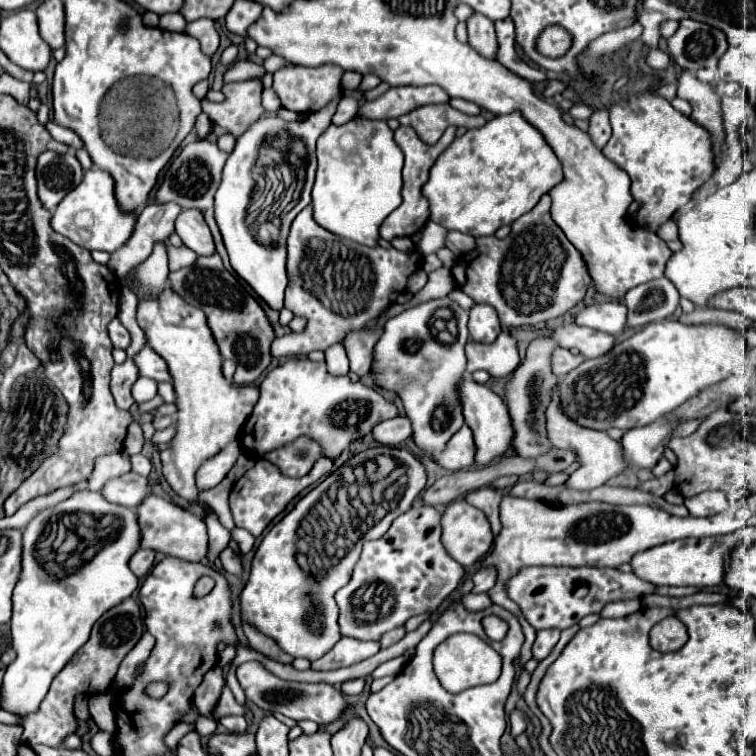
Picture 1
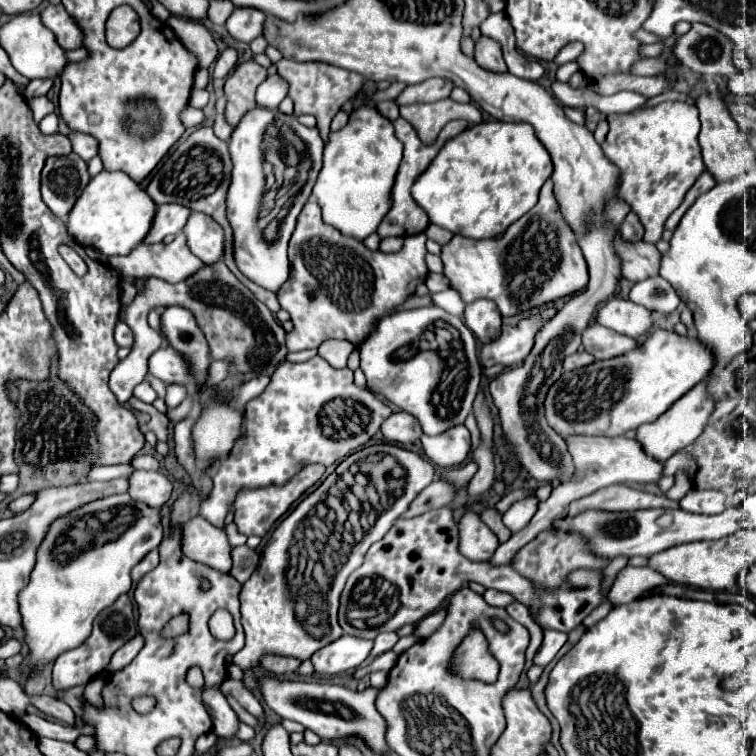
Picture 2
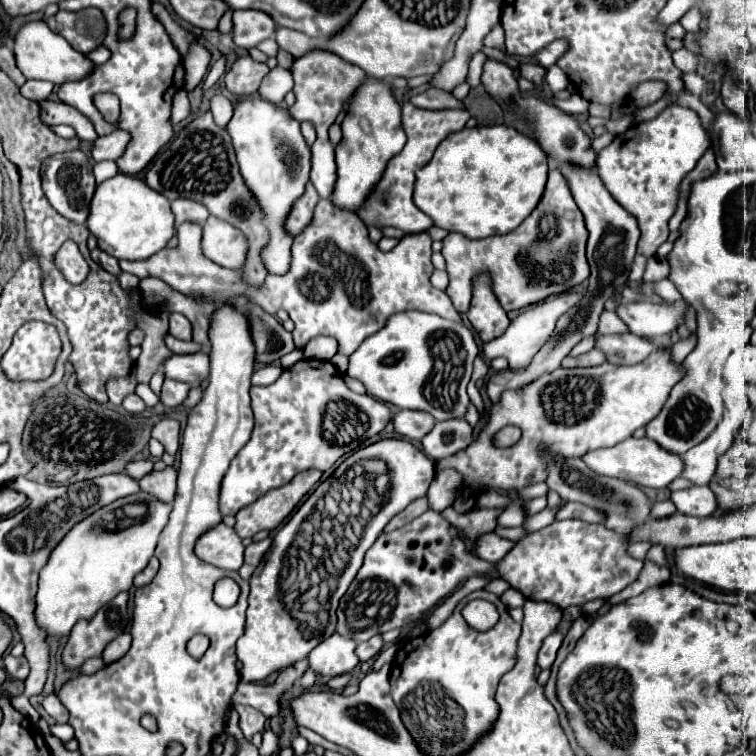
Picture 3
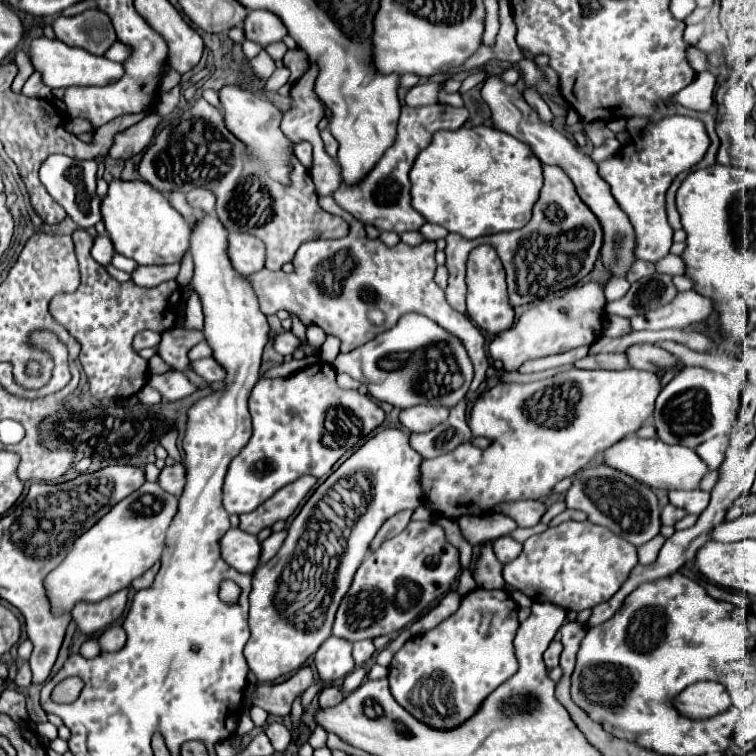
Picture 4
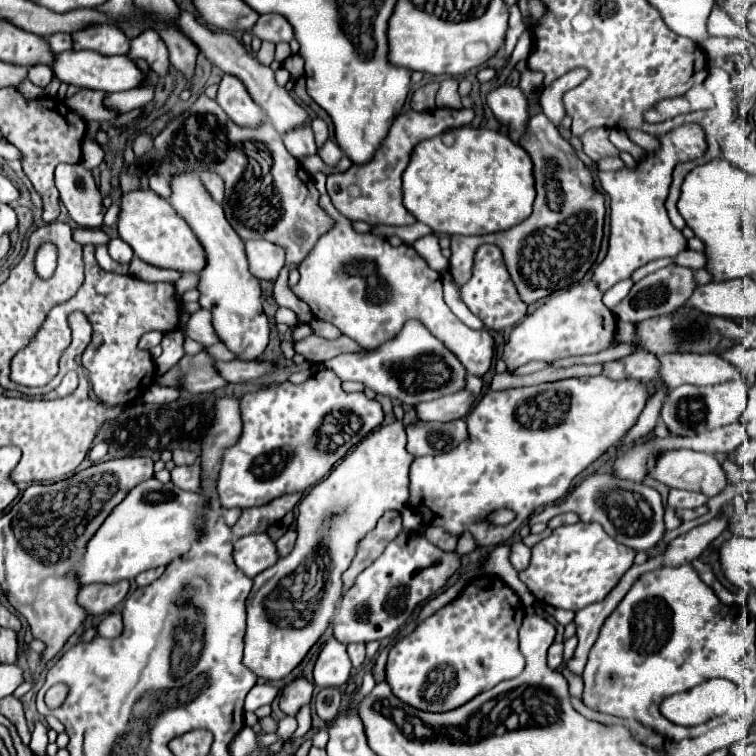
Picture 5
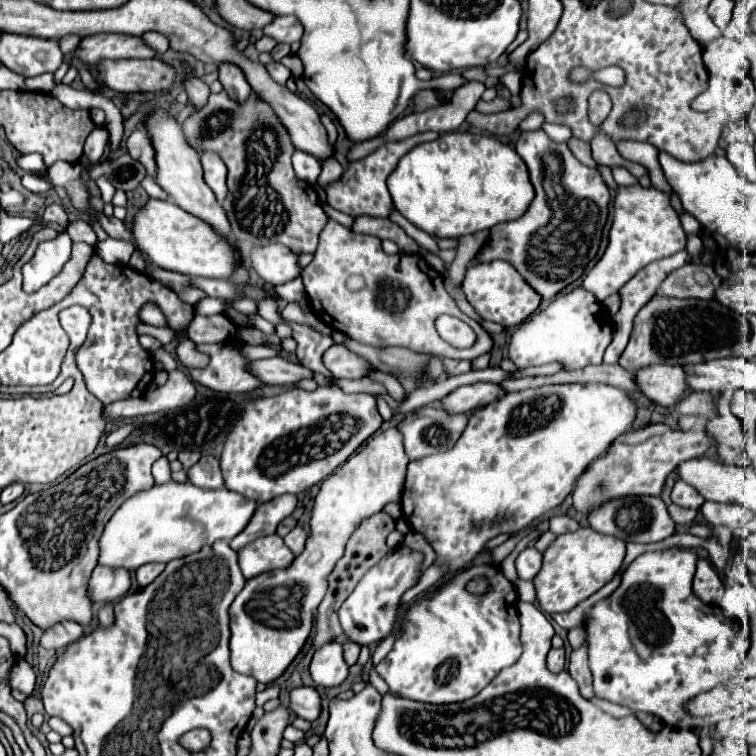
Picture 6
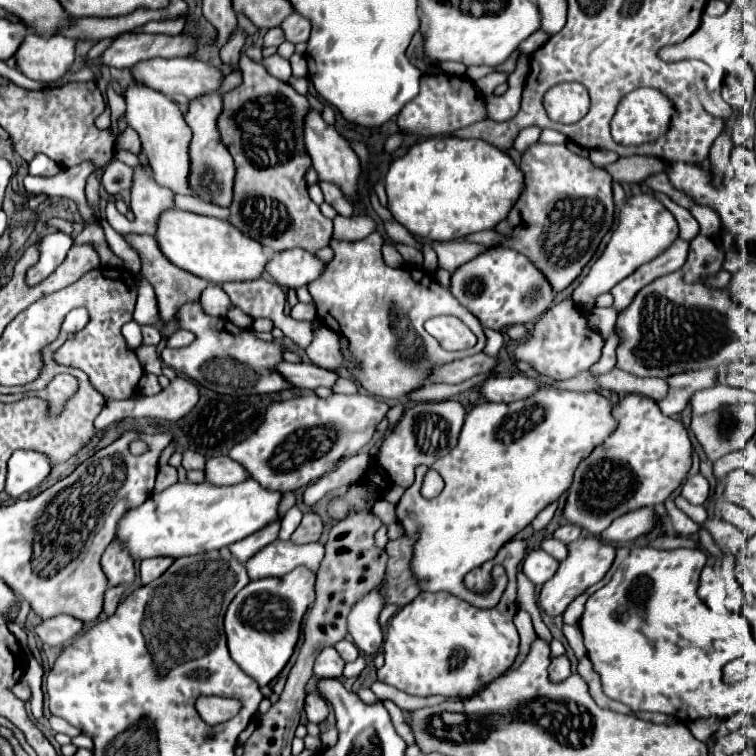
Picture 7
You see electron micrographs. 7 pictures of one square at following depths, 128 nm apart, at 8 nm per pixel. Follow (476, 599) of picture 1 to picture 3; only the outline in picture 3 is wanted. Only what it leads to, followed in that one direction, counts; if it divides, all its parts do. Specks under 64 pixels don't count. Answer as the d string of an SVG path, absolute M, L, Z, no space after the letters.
M508 588L502 596L500 596L502 604L508 606L508 608L516 608L516 606L522 606L524 604L524 596L520 592L516 592L514 588Z

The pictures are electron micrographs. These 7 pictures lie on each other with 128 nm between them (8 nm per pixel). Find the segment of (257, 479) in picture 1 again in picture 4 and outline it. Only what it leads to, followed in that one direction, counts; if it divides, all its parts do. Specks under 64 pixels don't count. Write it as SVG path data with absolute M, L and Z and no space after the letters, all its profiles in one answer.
M300 476L296 482L284 486L280 492L260 504L260 508L240 514L240 528L248 534L258 534L262 528L270 528L274 522L290 518L314 484L314 476Z

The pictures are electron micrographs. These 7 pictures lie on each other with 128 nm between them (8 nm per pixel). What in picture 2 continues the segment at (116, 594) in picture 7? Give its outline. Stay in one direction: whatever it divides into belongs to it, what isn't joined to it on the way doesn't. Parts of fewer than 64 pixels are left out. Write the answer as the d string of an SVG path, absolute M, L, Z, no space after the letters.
M138 634L138 636L134 636L134 640L124 644L124 648L120 648L120 652L116 652L116 656L112 656L112 660L108 664L108 674L114 674L114 672L120 672L122 668L126 668L142 648L144 648L144 636Z

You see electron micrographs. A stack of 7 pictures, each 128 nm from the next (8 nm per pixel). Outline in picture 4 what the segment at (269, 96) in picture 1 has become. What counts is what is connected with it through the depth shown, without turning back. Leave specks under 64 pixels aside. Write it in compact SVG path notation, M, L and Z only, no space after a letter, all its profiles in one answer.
M276 68L274 74L266 80L266 86L264 86L266 92L278 92L288 82L288 78L290 78L290 72L286 68Z

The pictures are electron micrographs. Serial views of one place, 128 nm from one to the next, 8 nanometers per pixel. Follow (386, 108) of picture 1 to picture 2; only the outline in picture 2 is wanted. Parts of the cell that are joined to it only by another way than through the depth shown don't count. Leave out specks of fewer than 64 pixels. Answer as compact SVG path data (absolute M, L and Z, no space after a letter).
M434 78L434 80L426 80L424 84L406 86L402 94L396 98L396 104L406 106L414 102L436 102L436 100L448 98L450 92L452 92L452 84L448 84L446 80Z

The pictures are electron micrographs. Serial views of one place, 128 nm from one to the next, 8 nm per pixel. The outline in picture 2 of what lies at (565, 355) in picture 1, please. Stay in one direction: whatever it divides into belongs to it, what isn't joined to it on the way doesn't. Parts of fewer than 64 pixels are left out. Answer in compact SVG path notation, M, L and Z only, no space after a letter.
M576 352L576 354L570 354L564 358L564 370L572 370L572 368L580 368L580 366L588 366L592 364L596 358L594 356L588 356L588 352Z

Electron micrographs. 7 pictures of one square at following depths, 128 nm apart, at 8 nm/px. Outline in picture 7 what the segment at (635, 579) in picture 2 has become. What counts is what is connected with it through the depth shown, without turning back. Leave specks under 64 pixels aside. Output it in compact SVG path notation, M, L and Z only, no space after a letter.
M580 536L580 540L570 542L566 548L568 556L560 560L556 574L540 590L540 608L546 614L562 614L574 598L578 598L582 592L586 592L586 588L594 586L606 576L616 556L616 548L596 536Z

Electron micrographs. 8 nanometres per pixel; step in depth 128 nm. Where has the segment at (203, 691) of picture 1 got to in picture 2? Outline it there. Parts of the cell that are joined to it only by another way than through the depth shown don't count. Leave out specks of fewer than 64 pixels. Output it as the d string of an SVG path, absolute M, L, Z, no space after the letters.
M220 686L204 688L202 700L204 700L204 708L208 710L208 714L212 718L212 732L216 736L234 738L236 726L238 726L238 716L226 702L226 696L222 694Z

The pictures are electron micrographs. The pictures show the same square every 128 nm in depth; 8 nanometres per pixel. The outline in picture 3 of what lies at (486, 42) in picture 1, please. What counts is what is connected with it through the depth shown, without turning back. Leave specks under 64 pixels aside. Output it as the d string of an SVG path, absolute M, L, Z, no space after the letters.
M488 58L484 64L482 84L490 96L494 96L502 102L506 102L514 94L518 94L518 80L514 76L514 70L508 68L504 62L498 62L494 58Z

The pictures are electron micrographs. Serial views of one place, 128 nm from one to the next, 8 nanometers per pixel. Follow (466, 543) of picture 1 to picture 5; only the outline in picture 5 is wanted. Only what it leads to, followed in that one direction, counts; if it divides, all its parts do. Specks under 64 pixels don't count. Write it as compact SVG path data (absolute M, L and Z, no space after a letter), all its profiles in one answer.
M512 542L510 544L510 562L516 570L526 568L528 566L528 556L530 556L530 548L524 546L522 542Z

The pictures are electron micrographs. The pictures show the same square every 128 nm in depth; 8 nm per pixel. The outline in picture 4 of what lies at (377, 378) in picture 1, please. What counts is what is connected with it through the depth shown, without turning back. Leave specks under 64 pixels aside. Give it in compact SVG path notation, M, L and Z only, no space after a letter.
M404 314L394 328L348 354L338 354L332 366L360 380L376 400L396 408L412 408L418 404L454 408L466 396L474 376L462 340L422 314Z

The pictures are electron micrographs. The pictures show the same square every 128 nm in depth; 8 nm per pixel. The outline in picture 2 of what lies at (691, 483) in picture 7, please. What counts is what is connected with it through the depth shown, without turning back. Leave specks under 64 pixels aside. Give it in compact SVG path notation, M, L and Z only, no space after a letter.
M690 490L680 500L682 510L694 514L720 514L726 510L726 494L720 490Z

